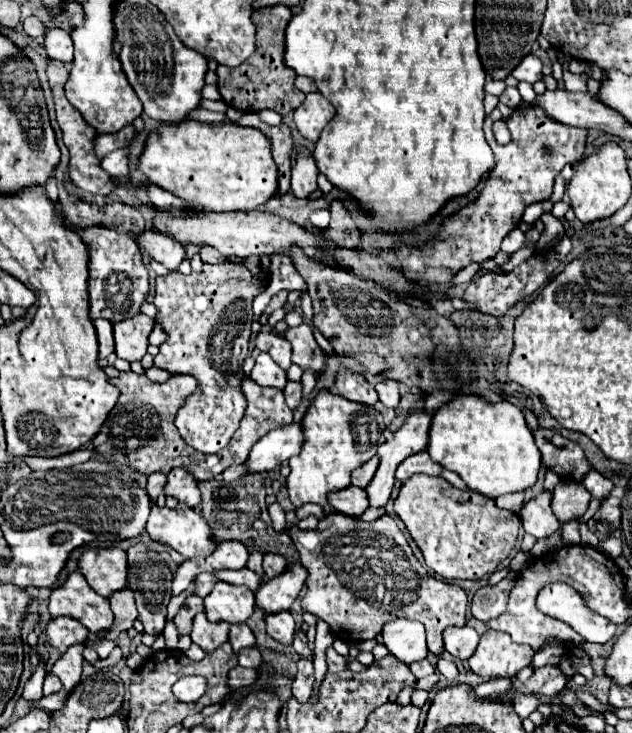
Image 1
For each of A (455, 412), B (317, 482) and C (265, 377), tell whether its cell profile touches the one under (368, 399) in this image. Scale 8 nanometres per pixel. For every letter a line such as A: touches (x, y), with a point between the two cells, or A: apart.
A: apart
B: touches (352, 400)
C: apart

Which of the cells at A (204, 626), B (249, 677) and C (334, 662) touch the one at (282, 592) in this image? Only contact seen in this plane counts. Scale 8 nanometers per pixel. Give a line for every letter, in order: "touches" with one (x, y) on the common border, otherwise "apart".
A: apart
B: apart
C: apart

